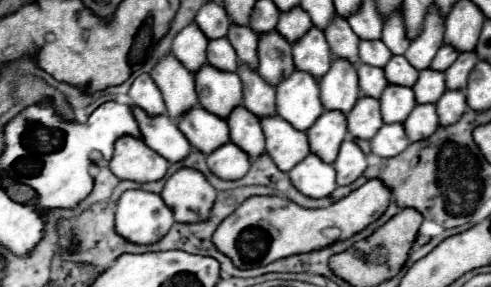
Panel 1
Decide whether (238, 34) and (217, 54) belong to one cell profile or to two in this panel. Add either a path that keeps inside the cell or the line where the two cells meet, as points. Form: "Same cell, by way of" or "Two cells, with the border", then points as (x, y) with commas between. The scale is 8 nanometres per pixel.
Two cells, with the border (226, 36), (230, 40), (230, 43), (232, 43), (232, 47), (234, 47), (234, 49), (236, 50), (239, 62)

